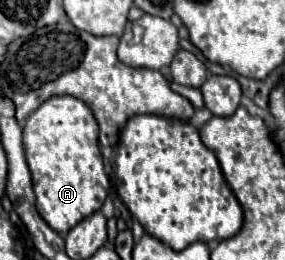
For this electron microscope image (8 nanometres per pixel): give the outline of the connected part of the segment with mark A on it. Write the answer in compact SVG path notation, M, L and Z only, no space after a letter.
M74 96L48 98L24 124L24 150L34 182L36 210L60 236L102 208L110 182L102 164L98 124L82 100Z

